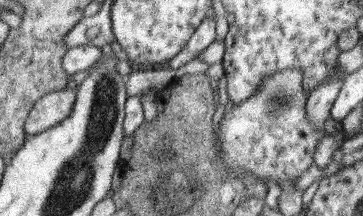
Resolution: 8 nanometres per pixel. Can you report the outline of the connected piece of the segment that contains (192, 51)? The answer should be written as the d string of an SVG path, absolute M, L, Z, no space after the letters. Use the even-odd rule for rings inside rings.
M204 18L204 23L194 32L183 50L178 55L169 60L169 68L178 70L180 66L184 66L190 60L194 60L200 52L204 52L212 42L215 41L216 20L214 18Z

